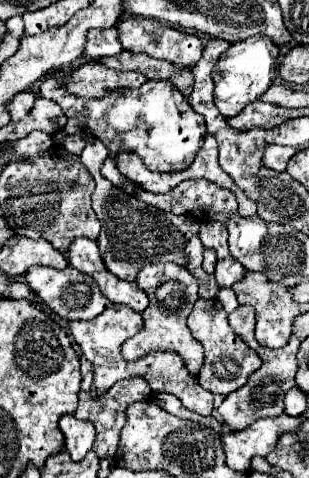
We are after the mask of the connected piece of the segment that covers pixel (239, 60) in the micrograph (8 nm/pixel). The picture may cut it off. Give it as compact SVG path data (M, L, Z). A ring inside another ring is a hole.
M252 36L242 42L234 42L220 56L212 72L212 80L214 80L214 104L218 106L222 116L226 118L236 116L246 104L262 98L262 94L268 90L268 86L276 78L278 56L280 56L280 48L264 36Z

